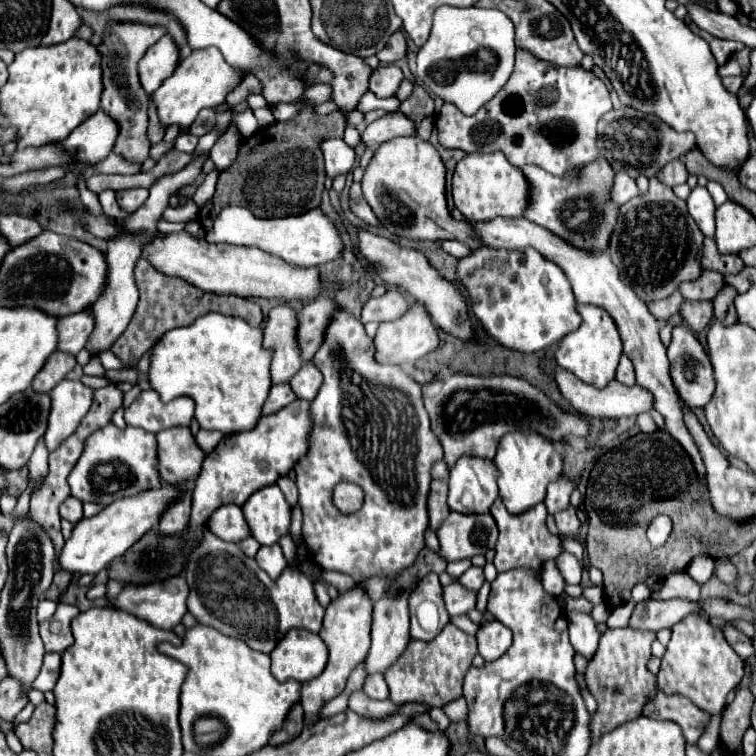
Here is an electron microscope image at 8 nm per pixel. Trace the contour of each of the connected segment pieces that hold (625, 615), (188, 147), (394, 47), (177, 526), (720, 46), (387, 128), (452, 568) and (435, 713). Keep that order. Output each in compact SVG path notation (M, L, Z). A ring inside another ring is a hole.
M629 601L612 609L611 614L606 622L607 627L609 629L627 627L629 618L634 610L635 605L636 603Z
M193 134L179 136L177 138L177 144L175 144L175 148L181 150L181 152L193 152L195 146L197 146L197 136L193 136Z
M395 32L389 40L387 40L387 46L383 50L379 50L375 56L379 58L381 64L393 64L397 60L403 60L405 58L405 36L403 32Z
M185 494L185 498L177 504L173 504L159 522L159 532L163 536L173 536L177 532L185 532L191 518L191 496Z
M693 22L689 24L689 28L691 28L695 34L699 34L701 38L705 38L705 40L709 42L709 46L711 46L711 52L713 52L713 56L715 56L715 60L717 60L717 64L719 66L724 65L731 58L732 54L742 50L745 47L745 45L741 42L715 38L715 36L711 36L711 34L703 32L701 28L697 28Z
M393 112L393 114L387 114L375 122L371 122L363 134L361 134L361 140L367 144L367 142L377 142L377 144L383 144L387 140L393 140L397 136L413 136L415 134L415 124L401 112Z
M459 560L459 562L451 562L451 564L447 564L447 574L453 578L453 580L457 580L467 568L471 566L471 562L469 560Z
M431 708L429 716L431 716L431 720L433 720L441 730L447 730L447 726L451 724L451 720L447 718L447 714L445 714L441 708Z

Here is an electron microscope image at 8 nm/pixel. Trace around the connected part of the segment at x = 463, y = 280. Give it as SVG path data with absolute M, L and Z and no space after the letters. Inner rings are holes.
M475 248L469 256L459 258L457 282L469 296L473 316L503 348L523 354L539 352L581 326L567 276L555 262L543 258L533 248Z

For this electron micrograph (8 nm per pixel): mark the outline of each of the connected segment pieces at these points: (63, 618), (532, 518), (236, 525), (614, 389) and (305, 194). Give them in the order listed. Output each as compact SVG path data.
M59 604L51 620L43 622L43 644L47 652L65 652L73 644L71 620L79 614L79 608L71 604Z
M495 500L495 504L491 506L491 516L497 522L499 528L499 540L497 540L497 556L493 560L495 568L499 572L505 570L513 570L513 568L535 568L541 570L541 566L547 560L553 560L561 554L561 538L551 534L545 526L545 518L547 518L547 508L543 508L543 504L533 506L529 512L519 514L519 516L511 516L501 500Z
M235 504L217 508L209 516L207 528L215 536L219 536L221 540L229 540L229 542L239 542L239 540L251 536L247 532L247 522L243 520L243 510L239 506L235 506Z
M555 368L555 382L561 396L581 414L589 414L595 418L621 418L621 416L651 412L651 394L643 392L643 388L639 386L623 386L617 380L611 380L611 384L607 384L605 388L591 388L589 384L575 380L571 372L563 372L563 368Z
M303 108L287 122L259 128L239 146L235 162L219 174L215 196L199 208L199 224L211 228L215 216L225 206L245 206L259 218L279 218L303 214L319 206L325 168L319 140L333 136L333 114L319 116L313 108Z

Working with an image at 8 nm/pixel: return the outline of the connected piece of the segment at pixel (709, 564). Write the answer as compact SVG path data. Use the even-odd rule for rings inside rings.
M697 556L689 568L687 568L687 574L699 584L703 586L711 576L713 576L713 568L715 568L715 562L709 558L709 556Z

